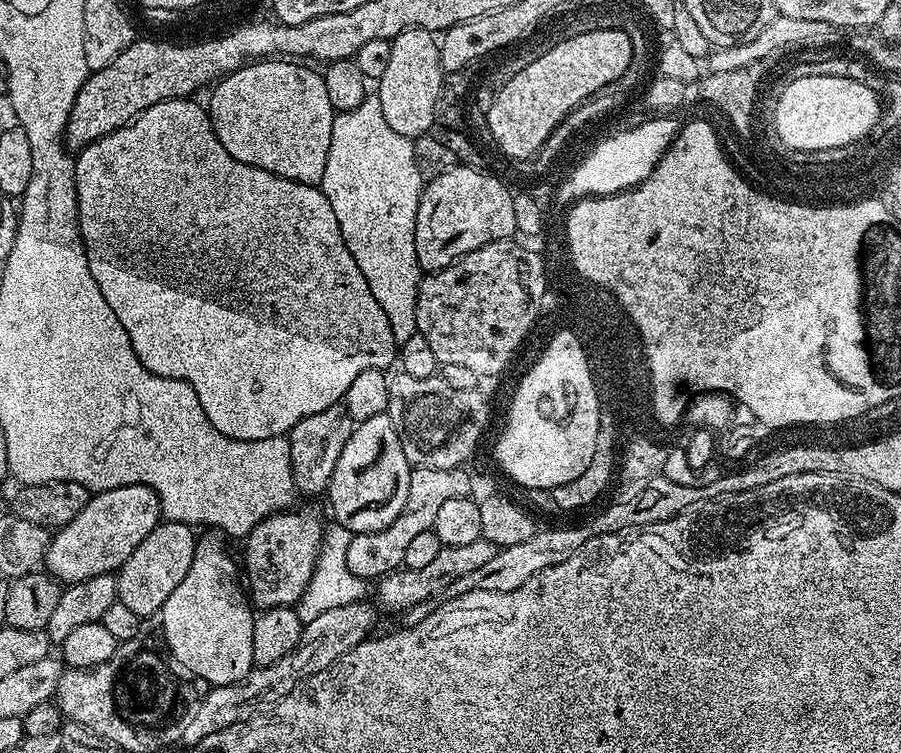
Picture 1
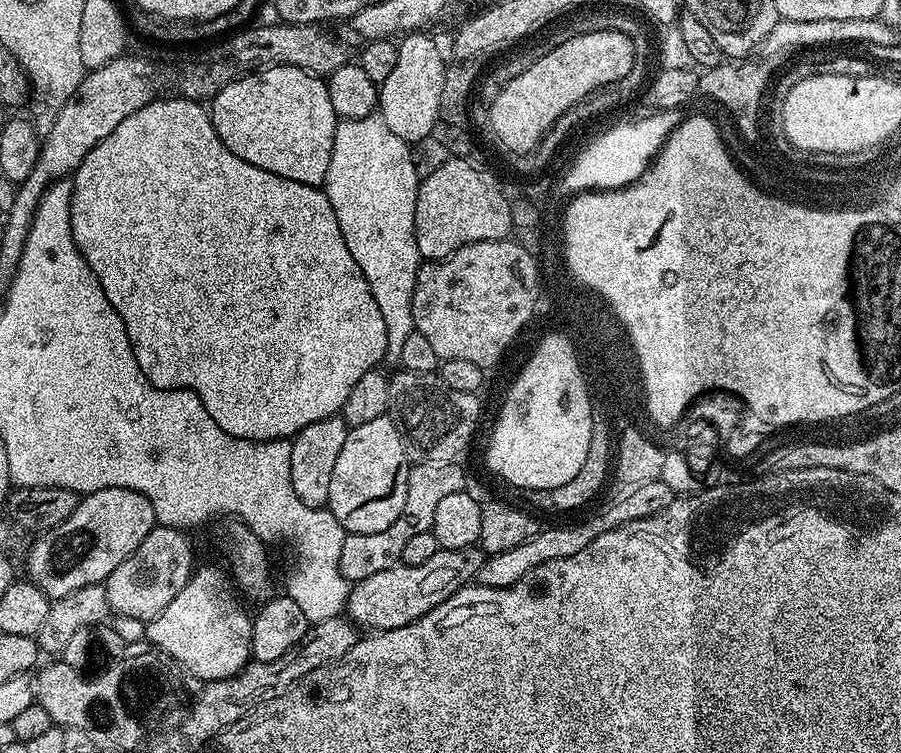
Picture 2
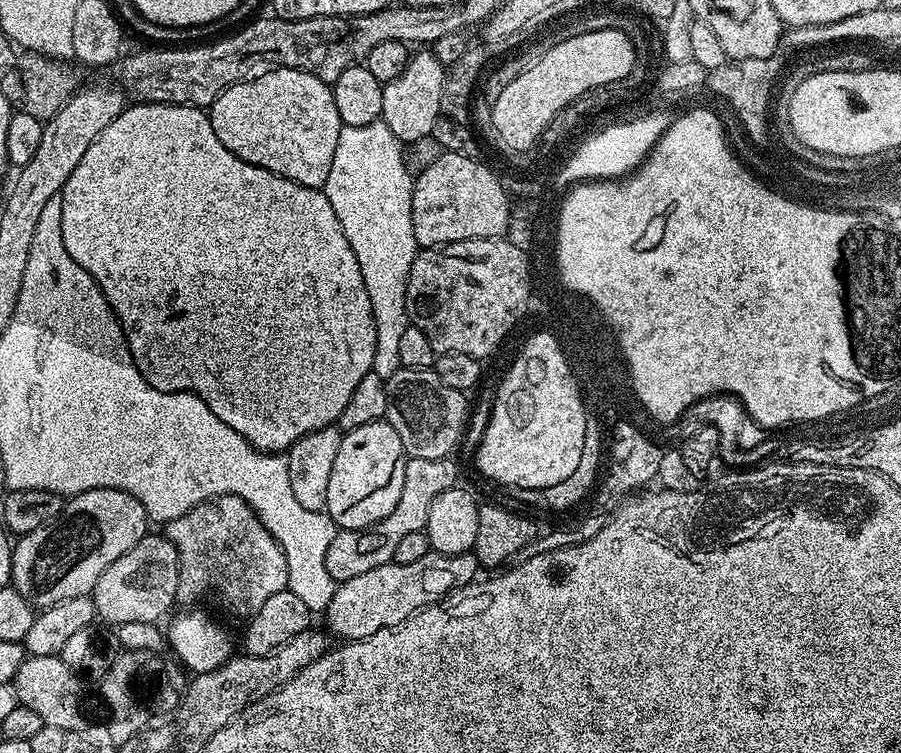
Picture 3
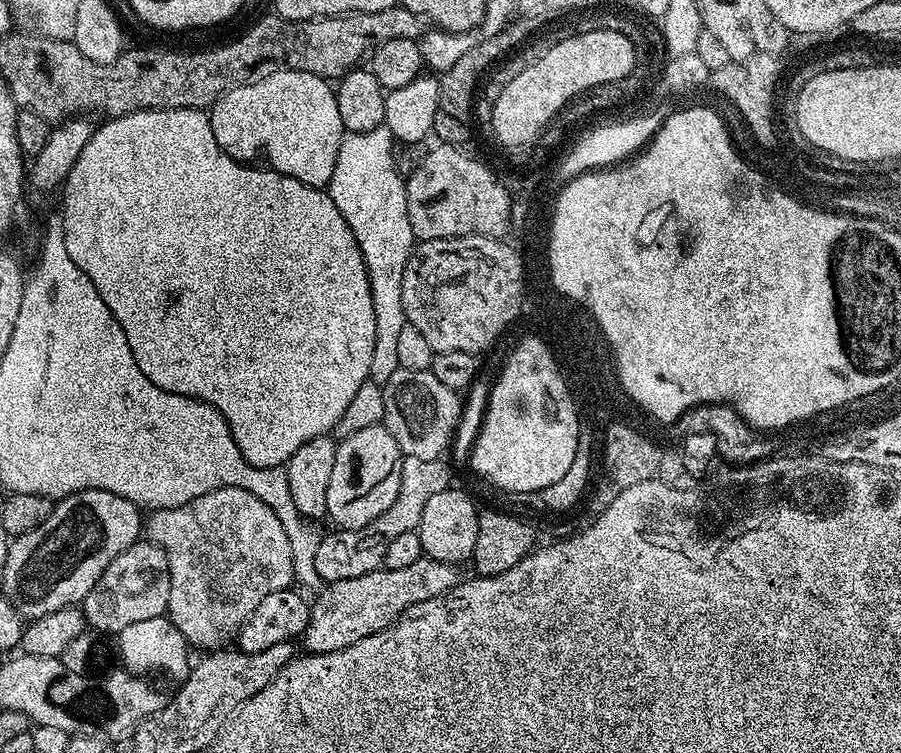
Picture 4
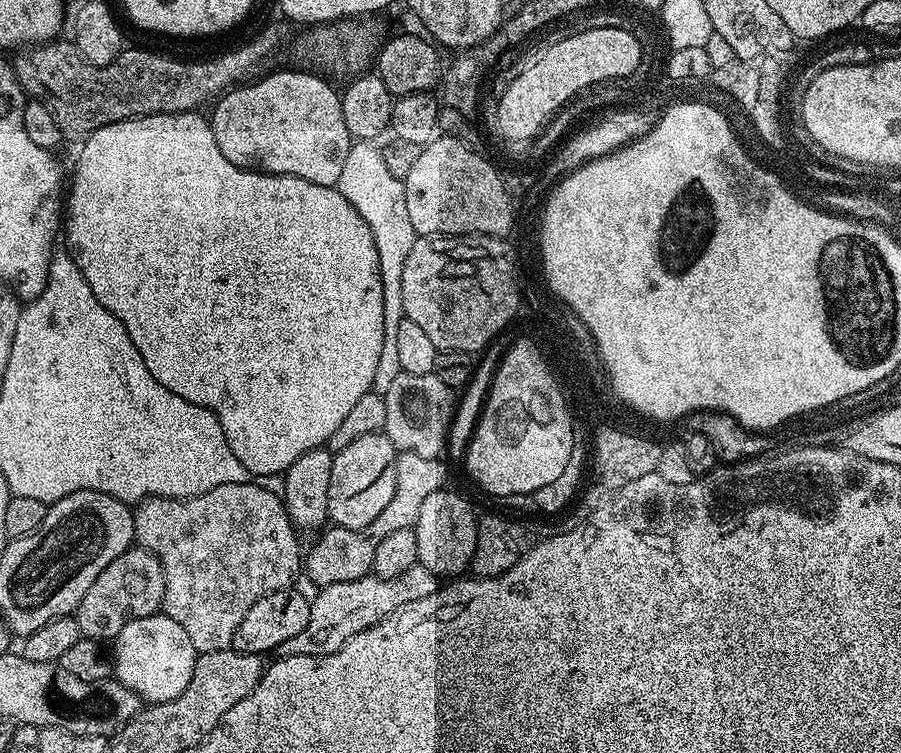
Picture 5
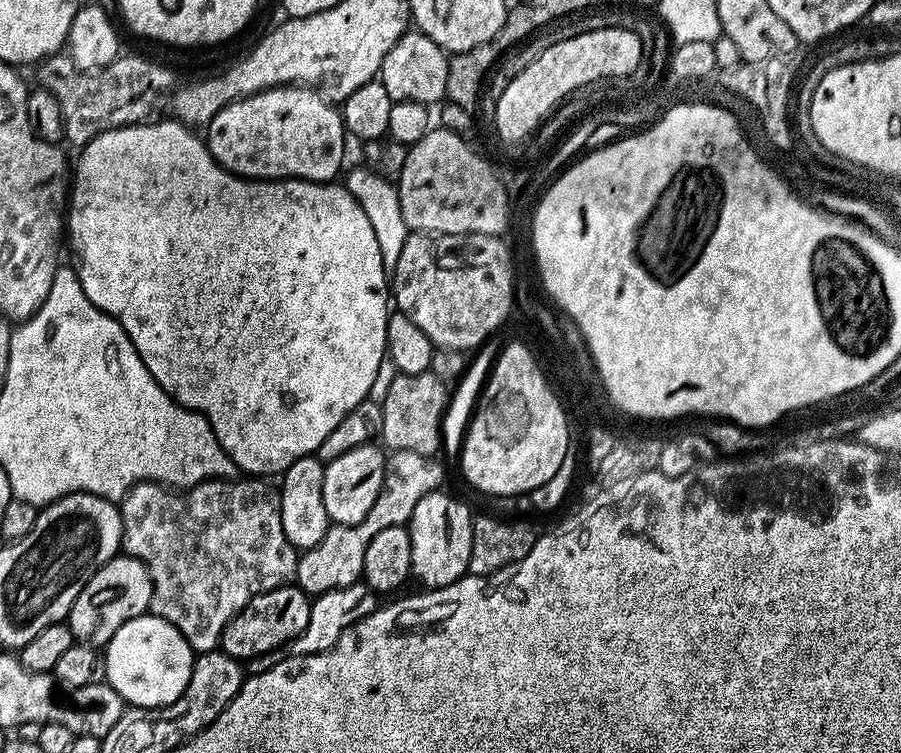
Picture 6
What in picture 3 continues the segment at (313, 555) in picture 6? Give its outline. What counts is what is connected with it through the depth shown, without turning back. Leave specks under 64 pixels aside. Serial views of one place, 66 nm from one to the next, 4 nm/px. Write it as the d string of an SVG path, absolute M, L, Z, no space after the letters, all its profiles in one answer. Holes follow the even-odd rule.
M408 458L402 494L394 510L369 528L337 531L334 542L330 542L330 550L326 550L326 570L330 570L330 578L337 582L349 580L358 574L366 574L366 570L374 570L374 566L393 563L398 542L402 542L402 538L409 534L424 531L434 498L457 483L454 461L452 458Z

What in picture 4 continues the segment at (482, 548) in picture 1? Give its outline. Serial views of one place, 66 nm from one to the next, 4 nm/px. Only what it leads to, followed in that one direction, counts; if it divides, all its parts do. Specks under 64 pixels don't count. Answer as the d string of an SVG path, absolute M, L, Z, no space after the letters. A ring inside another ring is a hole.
M421 558L402 570L390 570L383 566L370 574L358 574L358 578L346 578L342 582L325 583L315 593L308 614L308 625L302 637L303 651L308 654L317 652L337 652L370 634L378 634L394 623L410 606L426 602L430 598L445 596L451 588L461 583L459 567Z

